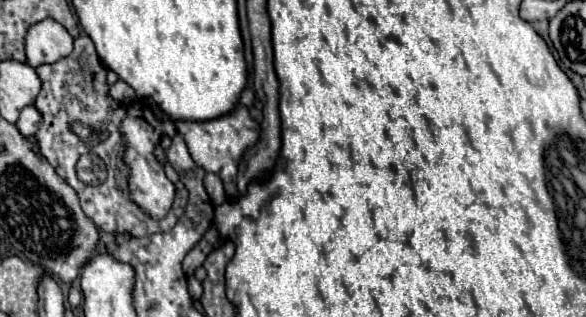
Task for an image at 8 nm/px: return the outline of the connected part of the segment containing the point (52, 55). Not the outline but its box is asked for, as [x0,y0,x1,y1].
[25,18,73,68]

